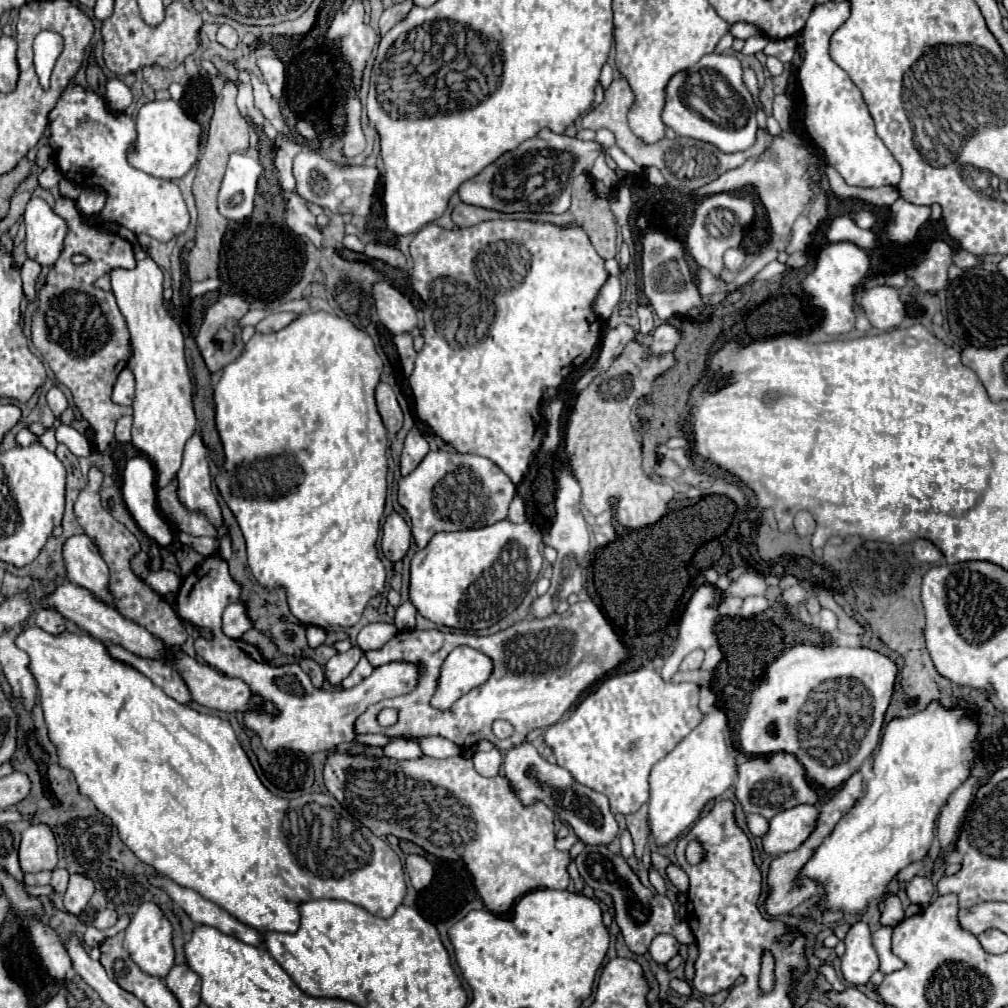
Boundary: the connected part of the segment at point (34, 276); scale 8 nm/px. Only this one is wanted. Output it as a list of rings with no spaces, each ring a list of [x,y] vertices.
[[[26,259],[22,265],[22,281],[24,281],[24,297],[26,303],[36,301],[36,281],[40,275],[40,265],[32,259]]]

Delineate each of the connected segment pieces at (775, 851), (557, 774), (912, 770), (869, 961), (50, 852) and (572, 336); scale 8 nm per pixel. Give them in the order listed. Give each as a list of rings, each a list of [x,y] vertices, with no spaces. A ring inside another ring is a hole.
[[[798,805],[786,811],[780,811],[770,819],[770,831],[762,839],[764,851],[770,855],[780,855],[798,849],[814,831],[818,821],[816,805]]]
[[[530,743],[516,745],[506,753],[504,775],[522,805],[530,807],[536,801],[544,803],[562,821],[566,821],[586,845],[610,845],[618,837],[618,823],[616,823],[614,815],[610,813],[606,795],[592,791],[590,787],[574,781],[570,771],[542,759]]]
[[[932,701],[924,711],[910,717],[894,717],[880,741],[880,749],[874,755],[874,777],[866,783],[864,797],[840,819],[830,837],[818,847],[814,857],[806,863],[800,875],[812,877],[826,891],[824,905],[828,909],[850,907],[850,913],[862,915],[870,899],[886,893],[888,881],[912,861],[922,859],[934,839],[936,817],[946,803],[948,795],[958,789],[972,773],[974,765],[974,741],[980,731],[980,721],[974,705],[944,707],[940,701]]]
[[[864,921],[854,923],[846,933],[844,945],[846,945],[846,953],[842,957],[844,979],[852,985],[866,985],[872,973],[878,969],[870,927]]]
[[[28,825],[22,831],[20,865],[22,871],[54,869],[58,863],[58,845],[48,825]]]
[[[492,219],[492,221],[482,221],[472,227],[456,227],[452,231],[442,229],[436,223],[430,223],[422,227],[412,243],[410,243],[410,255],[414,259],[414,269],[410,275],[414,291],[422,297],[426,303],[424,309],[424,347],[416,357],[416,367],[410,375],[410,387],[414,393],[414,403],[416,403],[416,415],[430,425],[430,429],[448,445],[452,445],[458,453],[474,453],[482,455],[486,459],[492,459],[510,479],[514,485],[518,485],[524,475],[528,473],[532,455],[538,451],[542,439],[544,439],[544,417],[540,413],[540,401],[542,393],[548,387],[558,387],[564,377],[576,367],[582,365],[592,351],[596,349],[604,321],[600,315],[594,311],[594,301],[602,289],[602,285],[608,279],[608,271],[604,269],[604,259],[594,251],[586,231],[580,225],[566,225],[558,227],[554,223],[544,223],[544,221],[528,221],[528,219]]]

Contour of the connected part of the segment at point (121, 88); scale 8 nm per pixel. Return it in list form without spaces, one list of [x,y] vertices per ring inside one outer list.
[[[112,77],[106,83],[106,101],[112,111],[124,111],[132,103],[132,91],[122,83],[122,79]]]

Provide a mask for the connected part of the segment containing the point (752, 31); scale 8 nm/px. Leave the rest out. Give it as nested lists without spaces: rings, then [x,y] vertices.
[[[736,23],[736,25],[730,27],[730,33],[734,37],[738,37],[738,39],[748,39],[752,35],[758,35],[758,29],[752,27],[752,25],[748,25],[748,23]]]

